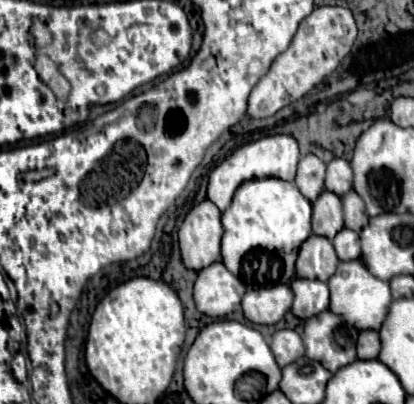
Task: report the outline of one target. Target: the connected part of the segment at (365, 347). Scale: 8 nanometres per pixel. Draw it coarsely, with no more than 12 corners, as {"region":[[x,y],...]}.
{"region":[[360,331],[358,359],[376,359],[380,337]]}

